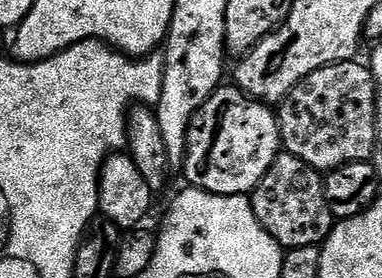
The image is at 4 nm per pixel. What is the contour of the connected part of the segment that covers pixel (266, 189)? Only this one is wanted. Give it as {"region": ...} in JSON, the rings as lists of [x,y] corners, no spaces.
{"region":[[[288,153],[277,156],[263,181],[259,181],[252,191],[251,202],[259,225],[267,229],[267,233],[271,233],[273,240],[283,249],[318,246],[325,242],[335,226],[327,205],[322,172]]]}

